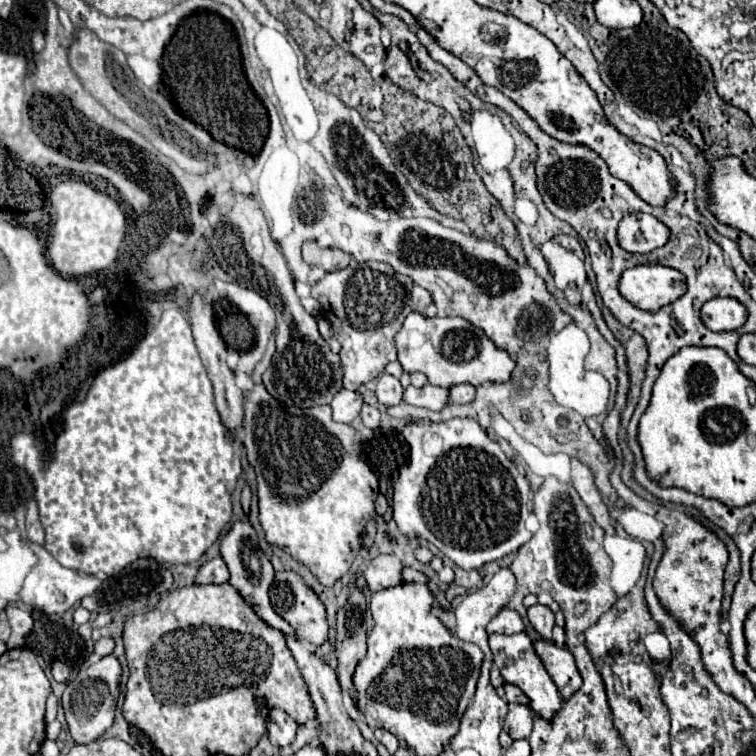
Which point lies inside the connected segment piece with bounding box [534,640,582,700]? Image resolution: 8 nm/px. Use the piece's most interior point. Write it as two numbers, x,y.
559,663

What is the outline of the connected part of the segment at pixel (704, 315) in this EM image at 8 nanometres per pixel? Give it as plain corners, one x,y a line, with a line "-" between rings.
712,298
702,306
700,318
712,332
736,330
746,322
746,308
732,298

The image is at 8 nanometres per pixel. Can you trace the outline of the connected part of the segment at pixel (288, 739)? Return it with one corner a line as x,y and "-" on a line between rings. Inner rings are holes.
268,710
268,714
270,714
270,718
268,718
270,742
278,748
290,746
296,738
298,724
286,712
280,712
280,710

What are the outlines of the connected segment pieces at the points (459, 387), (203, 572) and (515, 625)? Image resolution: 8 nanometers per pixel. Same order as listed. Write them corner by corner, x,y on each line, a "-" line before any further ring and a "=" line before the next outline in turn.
456,384
450,388
450,400
454,404
468,404
474,400
474,386
472,384
=
214,558
214,560
208,560
196,574
196,580
194,584
224,584
228,582
230,574
228,574
228,568
224,564
222,558
=
502,608
486,626
488,634
516,634
516,632
524,632
524,624
520,620
520,616
508,608

